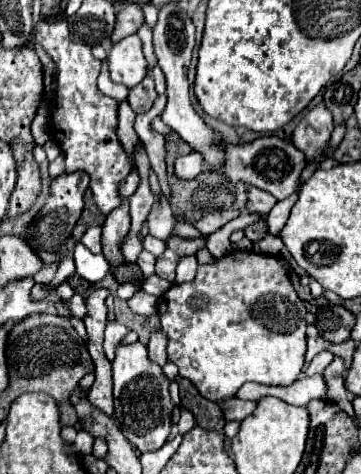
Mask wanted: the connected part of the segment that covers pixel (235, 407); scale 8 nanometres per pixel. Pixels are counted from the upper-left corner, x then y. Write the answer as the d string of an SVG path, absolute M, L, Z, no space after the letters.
M228 399L228 401L222 403L222 411L224 411L224 417L226 417L228 421L242 421L242 419L246 419L254 409L256 409L256 403L254 403L254 401Z

